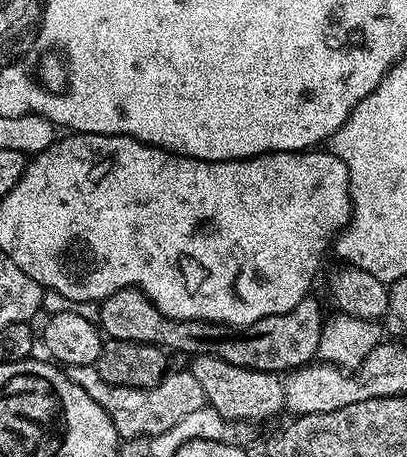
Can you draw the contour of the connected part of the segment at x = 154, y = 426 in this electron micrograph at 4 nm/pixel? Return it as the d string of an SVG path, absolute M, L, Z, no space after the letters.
M94 365L74 366L73 380L113 419L115 430L123 439L159 436L162 432L173 428L181 419L192 414L195 409L204 408L205 405L201 387L189 371L168 372L167 376L152 389L130 389L105 383L105 379L101 379Z

